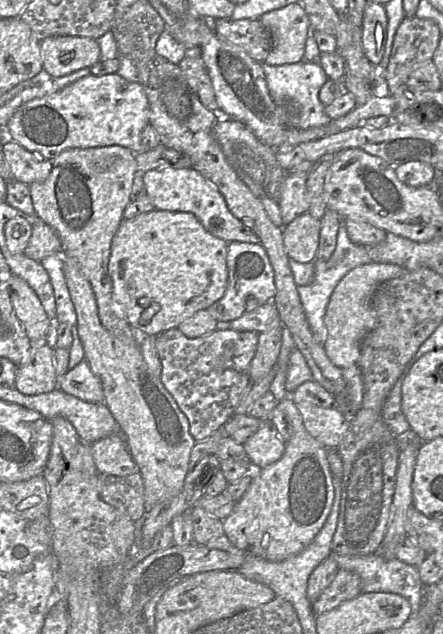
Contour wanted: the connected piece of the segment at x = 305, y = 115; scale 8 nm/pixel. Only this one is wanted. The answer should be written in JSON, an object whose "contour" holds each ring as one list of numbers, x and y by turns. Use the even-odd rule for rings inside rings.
{"contour":[[300,61,293,64,284,65,268,65,261,63,264,71,266,83,272,98,281,105,281,101,290,100,297,107,297,115,290,117,286,113,286,120,290,121,291,126,296,126,300,129,313,127,321,127,328,124,331,120,324,112,324,105,321,104,318,98,319,91,323,84,328,80,325,71,318,63]]}

